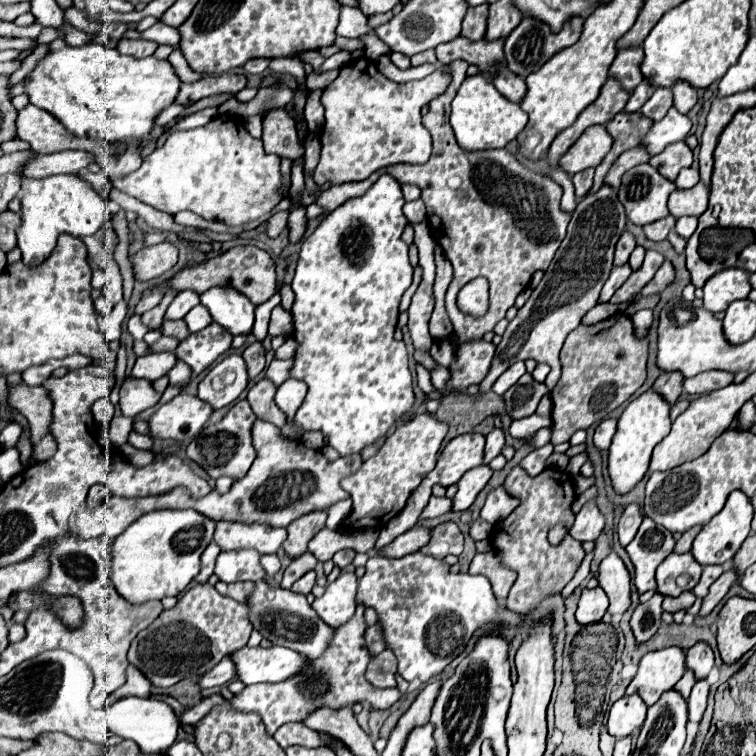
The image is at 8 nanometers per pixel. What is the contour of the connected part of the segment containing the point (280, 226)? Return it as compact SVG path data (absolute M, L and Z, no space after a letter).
M278 210L278 212L274 212L274 214L270 216L268 224L266 224L266 234L268 234L270 238L276 238L276 236L286 228L288 216L290 216L288 210Z

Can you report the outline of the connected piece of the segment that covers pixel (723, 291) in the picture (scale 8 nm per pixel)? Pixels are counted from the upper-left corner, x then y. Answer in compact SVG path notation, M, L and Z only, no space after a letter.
M732 268L730 272L718 272L704 284L704 308L710 312L724 312L734 300L744 300L752 286L748 272Z

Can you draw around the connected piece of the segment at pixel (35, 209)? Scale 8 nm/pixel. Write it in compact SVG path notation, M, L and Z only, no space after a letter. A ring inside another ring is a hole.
M62 174L62 176L46 176L40 180L24 178L20 188L22 188L20 190L22 224L18 226L16 236L18 248L22 252L22 262L26 266L42 264L56 248L60 234L70 234L74 238L92 236L106 222L106 204L102 194L78 176ZM74 218L76 218L76 232L74 232Z

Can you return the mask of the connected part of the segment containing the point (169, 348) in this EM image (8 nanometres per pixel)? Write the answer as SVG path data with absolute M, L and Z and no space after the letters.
M162 336L160 340L156 340L154 344L148 346L148 352L152 352L152 354L156 354L156 352L174 352L176 346L178 346L178 340Z

